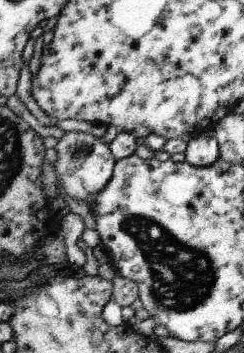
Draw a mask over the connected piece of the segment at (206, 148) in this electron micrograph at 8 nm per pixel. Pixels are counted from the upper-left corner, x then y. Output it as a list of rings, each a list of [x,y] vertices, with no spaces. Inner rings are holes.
[[[208,130],[190,138],[183,154],[183,161],[192,167],[212,165],[219,158],[215,132]]]

